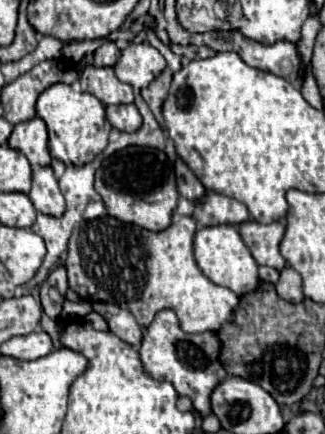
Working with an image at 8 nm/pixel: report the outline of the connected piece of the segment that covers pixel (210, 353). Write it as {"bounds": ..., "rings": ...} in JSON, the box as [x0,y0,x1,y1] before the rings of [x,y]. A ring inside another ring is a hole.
{"bounds":[139,310,227,416],"rings":[[[161,310],[151,322],[151,326],[145,330],[145,336],[139,348],[139,358],[149,376],[171,382],[177,394],[187,396],[199,414],[203,416],[211,414],[209,396],[213,388],[227,376],[219,362],[219,338],[215,332],[187,334],[179,328],[179,322],[173,310]]]}

